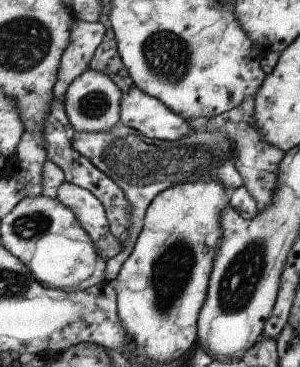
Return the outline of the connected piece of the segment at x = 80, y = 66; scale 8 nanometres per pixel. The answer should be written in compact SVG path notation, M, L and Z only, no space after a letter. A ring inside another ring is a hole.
M75 17L69 45L61 56L57 79L53 86L56 99L62 100L68 85L88 68L92 57L102 42L106 27L100 22L87 23Z

